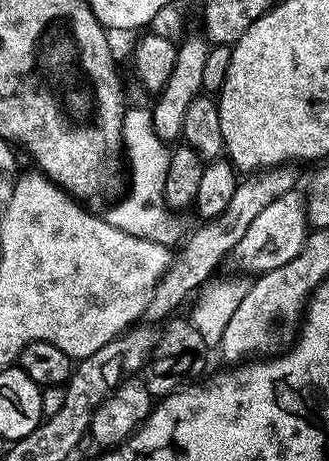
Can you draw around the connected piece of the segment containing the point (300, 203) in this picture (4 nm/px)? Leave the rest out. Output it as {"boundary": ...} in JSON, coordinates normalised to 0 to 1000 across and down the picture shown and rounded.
{"boundary":[[[900,410],[866,419],[866,427],[842,427],[842,436],[827,436],[763,482],[757,497],[745,497],[745,514],[733,514],[733,523],[720,523],[720,531],[702,542],[699,568],[714,568],[714,579],[726,586],[717,590],[748,592],[763,601],[784,601],[805,588],[854,584],[866,566],[891,566],[891,557],[903,557],[936,508],[933,434],[918,412]]]}

